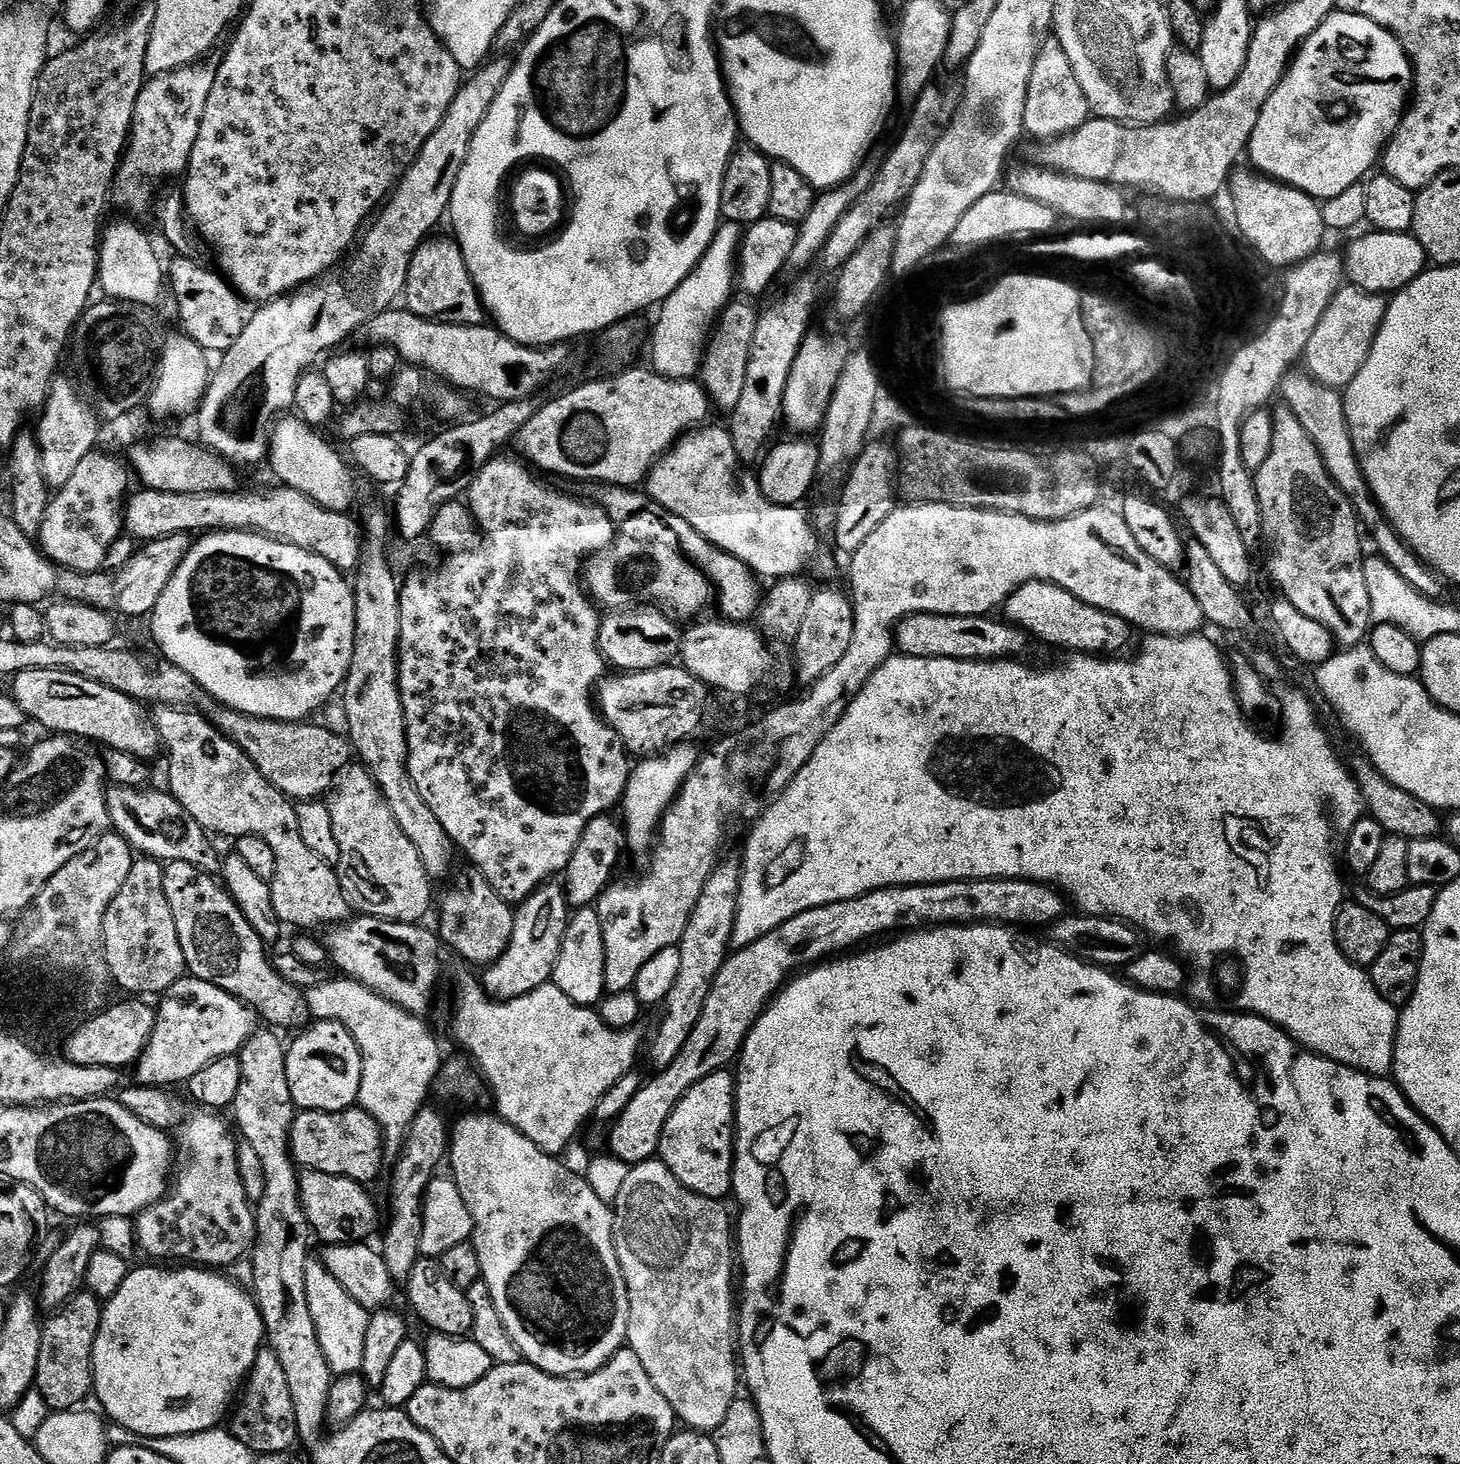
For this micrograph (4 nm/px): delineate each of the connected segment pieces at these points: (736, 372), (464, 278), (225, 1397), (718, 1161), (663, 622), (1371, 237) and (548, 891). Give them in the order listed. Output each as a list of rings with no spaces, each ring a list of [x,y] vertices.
[[[733,298],[718,317],[718,323],[711,333],[706,355],[702,363],[702,382],[711,397],[728,410],[735,409],[742,398],[748,367],[752,358],[752,343],[758,330],[761,309],[755,308],[748,300]]]
[[[436,239],[425,240],[410,262],[406,289],[407,311],[416,316],[439,318],[454,324],[479,325],[482,292],[474,279],[469,259],[455,239]]]
[[[188,1266],[192,1268],[136,1268],[129,1271],[128,1276],[118,1286],[113,1296],[107,1297],[100,1313],[100,1329],[96,1345],[92,1348],[92,1365],[96,1371],[94,1385],[95,1395],[100,1395],[104,1403],[103,1411],[109,1417],[113,1416],[120,1424],[133,1428],[136,1432],[149,1432],[152,1436],[166,1436],[173,1438],[186,1432],[203,1432],[205,1428],[214,1428],[221,1423],[224,1411],[233,1404],[241,1391],[242,1385],[247,1381],[248,1373],[252,1371],[254,1362],[258,1358],[260,1349],[266,1344],[266,1324],[261,1305],[252,1300],[232,1280],[219,1276],[219,1271],[209,1270],[204,1266]]]
[[[728,1070],[709,1072],[674,1106],[658,1149],[659,1159],[685,1186],[704,1196],[724,1198],[732,1192],[732,1157],[734,1155],[734,1125],[736,1123],[736,1082]]]
[[[625,606],[609,611],[600,621],[600,651],[611,663],[613,660],[624,668],[639,670],[667,665],[671,661],[668,659],[681,651],[682,641],[682,628],[667,614],[656,606]]]
[[[1372,230],[1369,233],[1358,239],[1348,252],[1346,251],[1346,274],[1355,287],[1377,294],[1396,292],[1425,271],[1428,253],[1415,233],[1406,230],[1403,232]]]
[[[545,882],[526,897],[523,904],[515,909],[514,934],[510,934],[508,949],[496,959],[482,977],[485,992],[497,1000],[509,1000],[534,990],[540,984],[553,979],[556,963],[570,919],[570,905],[565,885]]]

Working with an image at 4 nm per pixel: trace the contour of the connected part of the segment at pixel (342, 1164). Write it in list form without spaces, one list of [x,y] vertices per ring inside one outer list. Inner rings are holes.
[[[348,1106],[345,1112],[304,1112],[292,1121],[290,1151],[301,1165],[312,1170],[349,1176],[369,1182],[386,1161],[386,1141],[380,1123],[360,1106]]]

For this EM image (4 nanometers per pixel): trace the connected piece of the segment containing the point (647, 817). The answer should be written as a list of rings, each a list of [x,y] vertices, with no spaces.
[[[685,742],[675,745],[659,754],[649,755],[644,761],[637,763],[632,770],[632,777],[628,779],[628,785],[622,797],[624,804],[624,818],[622,827],[627,843],[651,845],[658,835],[660,821],[668,807],[676,801],[676,795],[680,793],[680,787],[684,785],[691,772],[696,771],[701,753],[696,752],[695,743]]]

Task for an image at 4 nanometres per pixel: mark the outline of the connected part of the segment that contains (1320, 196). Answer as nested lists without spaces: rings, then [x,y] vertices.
[[[1337,10],[1327,16],[1322,26],[1301,44],[1280,85],[1270,94],[1258,126],[1254,126],[1247,151],[1250,156],[1252,152],[1255,167],[1263,175],[1290,184],[1322,202],[1361,183],[1375,164],[1377,167],[1410,103],[1414,65],[1403,47],[1401,37],[1362,12]]]

